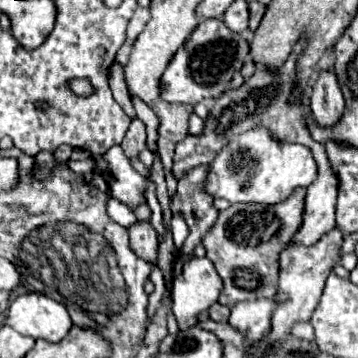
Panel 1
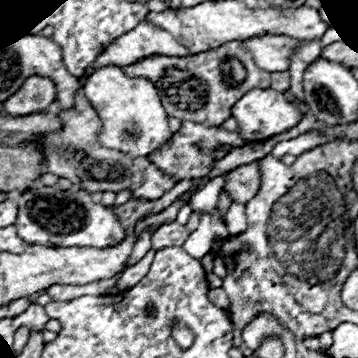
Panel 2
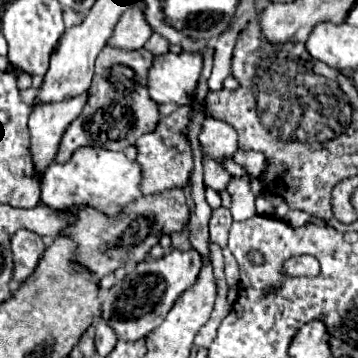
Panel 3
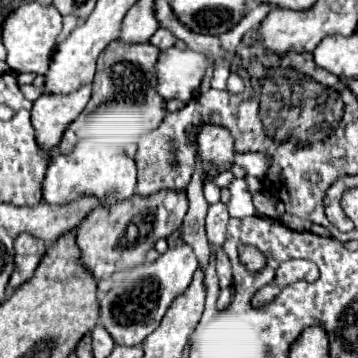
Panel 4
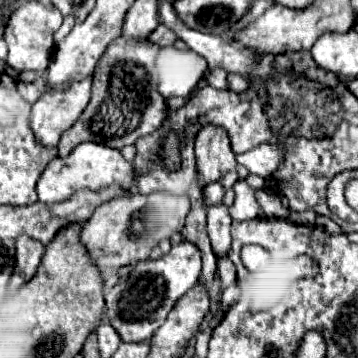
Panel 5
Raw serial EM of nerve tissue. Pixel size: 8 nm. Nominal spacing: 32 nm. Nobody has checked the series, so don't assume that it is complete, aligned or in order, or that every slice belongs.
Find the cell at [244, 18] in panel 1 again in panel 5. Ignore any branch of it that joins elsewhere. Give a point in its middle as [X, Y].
[109, 341]

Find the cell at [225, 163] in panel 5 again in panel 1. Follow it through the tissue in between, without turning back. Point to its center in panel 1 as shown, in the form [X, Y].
[142, 239]

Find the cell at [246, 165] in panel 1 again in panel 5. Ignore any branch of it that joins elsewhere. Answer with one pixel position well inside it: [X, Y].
[91, 167]

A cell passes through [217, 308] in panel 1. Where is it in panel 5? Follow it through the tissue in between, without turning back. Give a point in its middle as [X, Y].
[162, 36]

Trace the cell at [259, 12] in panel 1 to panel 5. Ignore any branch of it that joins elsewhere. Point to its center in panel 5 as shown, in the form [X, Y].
[91, 351]

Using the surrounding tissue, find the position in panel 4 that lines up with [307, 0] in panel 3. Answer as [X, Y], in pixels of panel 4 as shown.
[316, 10]

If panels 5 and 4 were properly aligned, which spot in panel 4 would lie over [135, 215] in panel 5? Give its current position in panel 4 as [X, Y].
[135, 218]

